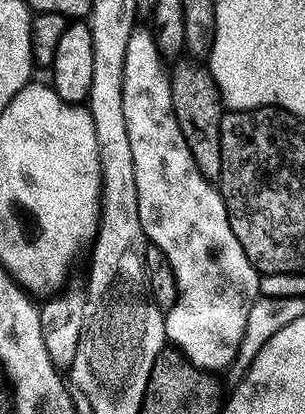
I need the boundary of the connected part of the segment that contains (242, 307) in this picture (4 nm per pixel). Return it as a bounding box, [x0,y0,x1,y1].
[122,27,262,372]

